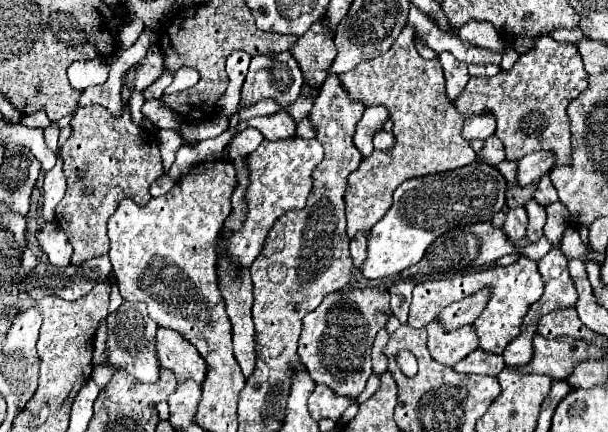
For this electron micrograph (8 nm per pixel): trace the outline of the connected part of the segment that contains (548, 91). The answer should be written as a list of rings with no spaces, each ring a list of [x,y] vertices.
[[[539,37],[535,45],[517,59],[513,69],[501,69],[493,77],[471,77],[463,93],[455,99],[455,107],[465,119],[491,113],[497,121],[495,135],[505,145],[509,161],[545,149],[557,155],[557,165],[569,165],[571,125],[567,107],[589,87],[587,77],[589,75],[575,43],[559,43],[551,37]]]

